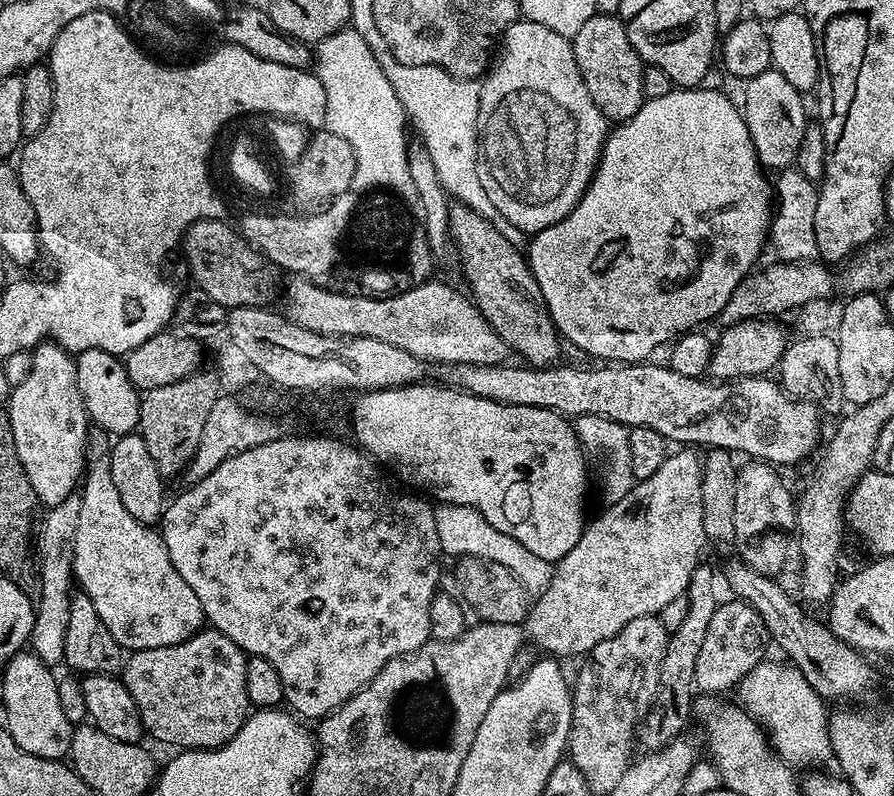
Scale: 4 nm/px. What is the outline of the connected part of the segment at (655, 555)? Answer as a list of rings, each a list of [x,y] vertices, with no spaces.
[[[673,451],[664,459],[662,466],[650,474],[650,478],[636,482],[621,501],[609,503],[605,512],[581,532],[574,550],[555,561],[546,590],[535,597],[522,621],[524,636],[529,640],[525,641],[529,645],[556,658],[583,657],[592,652],[598,642],[614,638],[626,622],[634,622],[634,618],[643,616],[655,616],[674,598],[687,593],[690,578],[702,560],[700,551],[706,548],[702,510],[704,466],[701,457],[692,452],[695,451]]]

